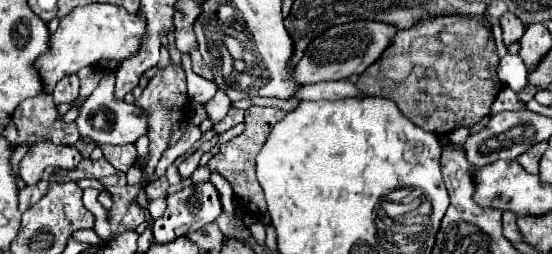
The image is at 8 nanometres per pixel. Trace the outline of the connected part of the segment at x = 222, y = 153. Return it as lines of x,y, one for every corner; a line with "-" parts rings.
254,105
248,107
248,109
244,111
246,129
244,129
244,133
240,135
240,139
232,139
232,141
228,141
228,143
222,143
220,149
218,149
218,153
208,161
210,171
216,171
216,173
220,173
224,179
230,181
234,193
238,195
238,199
242,201
242,205
244,205
246,209
266,209
264,193
262,193
262,187
260,187
260,183
258,183
258,179
256,179
256,161
254,161
254,159
256,159
258,151
262,149
262,145
264,145
264,141
266,141
266,137
268,137
268,133
270,133
270,129
272,129
284,115
286,115
286,113
280,111
280,109
276,109
276,107
254,107

